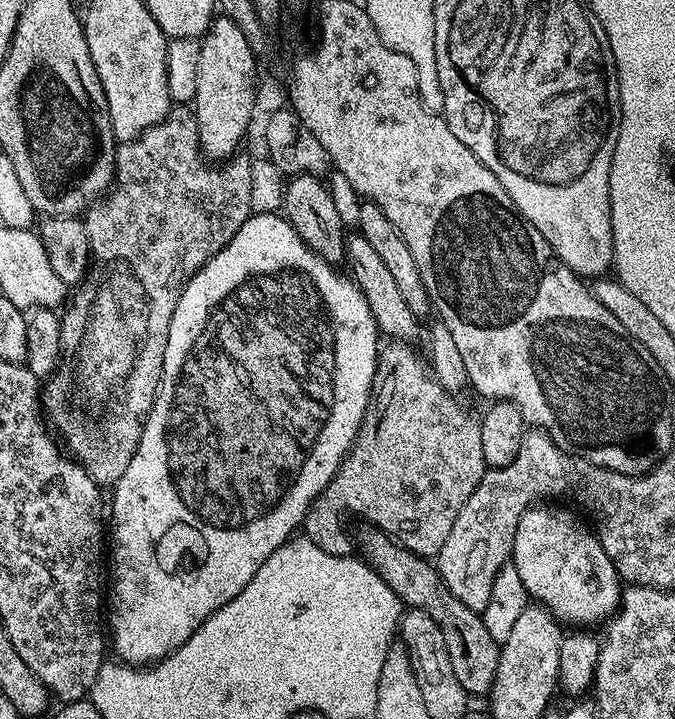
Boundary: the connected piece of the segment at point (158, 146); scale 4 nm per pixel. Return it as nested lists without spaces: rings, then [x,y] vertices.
[[[176,106],[169,112],[165,120],[150,126],[137,140],[131,140],[117,147],[116,174],[110,194],[97,199],[83,213],[82,219],[89,238],[89,250],[95,259],[91,261],[82,283],[71,293],[60,316],[60,359],[56,371],[47,377],[46,387],[42,392],[42,410],[50,421],[51,427],[58,433],[63,447],[80,461],[81,466],[101,486],[107,486],[107,484],[114,486],[119,482],[122,474],[126,474],[126,466],[130,466],[130,458],[134,458],[134,450],[138,450],[138,442],[142,438],[144,423],[149,410],[152,409],[156,392],[160,388],[166,342],[170,334],[170,318],[174,318],[174,306],[178,306],[180,291],[187,286],[193,274],[206,261],[219,254],[228,245],[230,238],[234,238],[234,234],[238,234],[242,222],[246,222],[248,217],[253,215],[250,206],[251,169],[252,160],[249,157],[244,157],[244,154],[237,154],[220,163],[206,162],[206,157],[200,150],[200,131],[195,111],[188,106]]]

